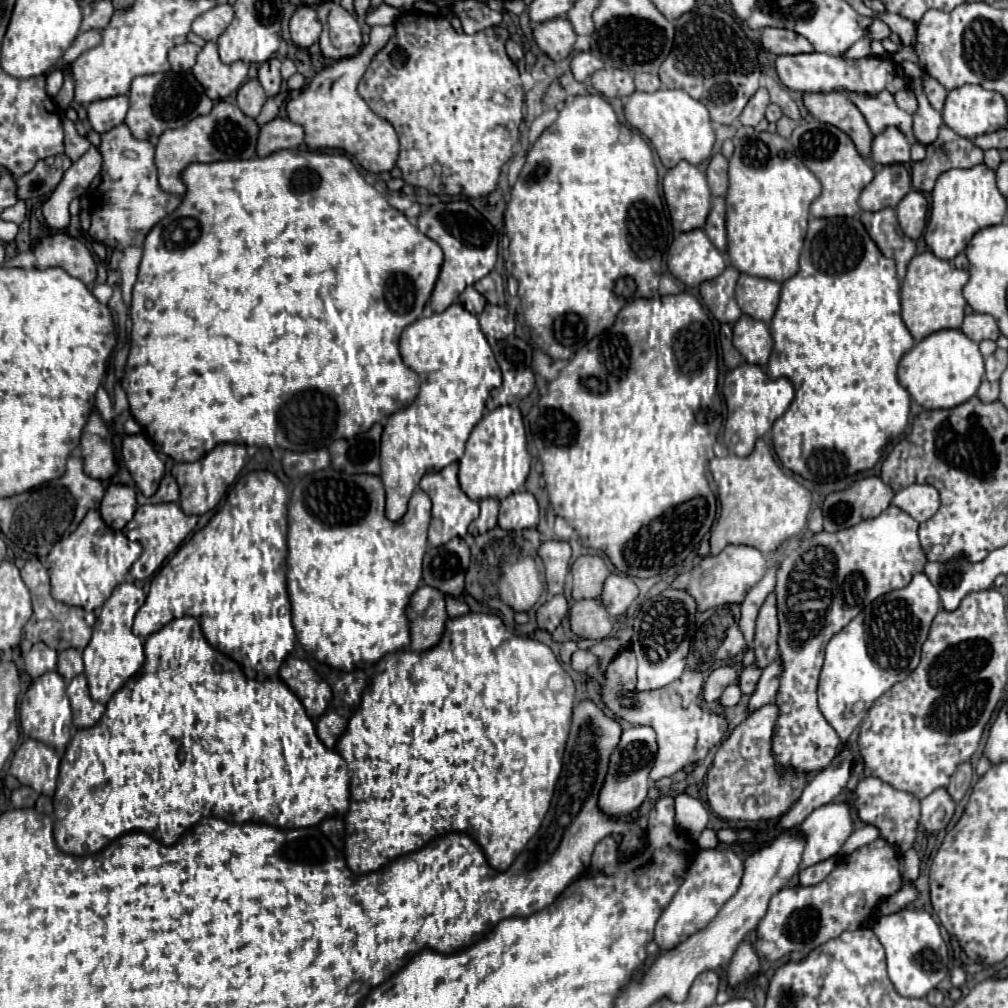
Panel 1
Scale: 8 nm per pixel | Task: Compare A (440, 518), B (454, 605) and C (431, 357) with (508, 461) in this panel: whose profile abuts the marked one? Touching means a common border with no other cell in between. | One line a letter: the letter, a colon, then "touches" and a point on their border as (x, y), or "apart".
A: touches (461, 487)
B: apart
C: touches (469, 435)

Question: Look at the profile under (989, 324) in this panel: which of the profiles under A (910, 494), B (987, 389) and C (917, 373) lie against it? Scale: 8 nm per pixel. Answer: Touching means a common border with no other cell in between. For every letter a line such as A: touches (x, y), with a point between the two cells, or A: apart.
A: apart
B: apart
C: touches (968, 336)

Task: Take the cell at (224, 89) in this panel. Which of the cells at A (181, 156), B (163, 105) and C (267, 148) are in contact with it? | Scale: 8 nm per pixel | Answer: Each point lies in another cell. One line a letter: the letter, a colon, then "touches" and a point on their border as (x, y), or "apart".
A: touches (221, 99)
B: touches (203, 87)
C: apart

